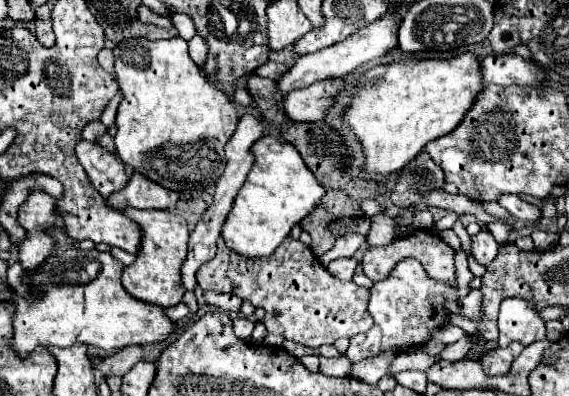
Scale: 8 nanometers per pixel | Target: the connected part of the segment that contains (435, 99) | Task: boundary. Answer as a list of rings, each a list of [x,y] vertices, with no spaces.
[[[472,52],[450,60],[408,58],[368,70],[366,84],[356,86],[356,96],[344,114],[348,126],[362,140],[366,170],[376,174],[402,170],[430,140],[460,126],[482,88],[480,56]]]

